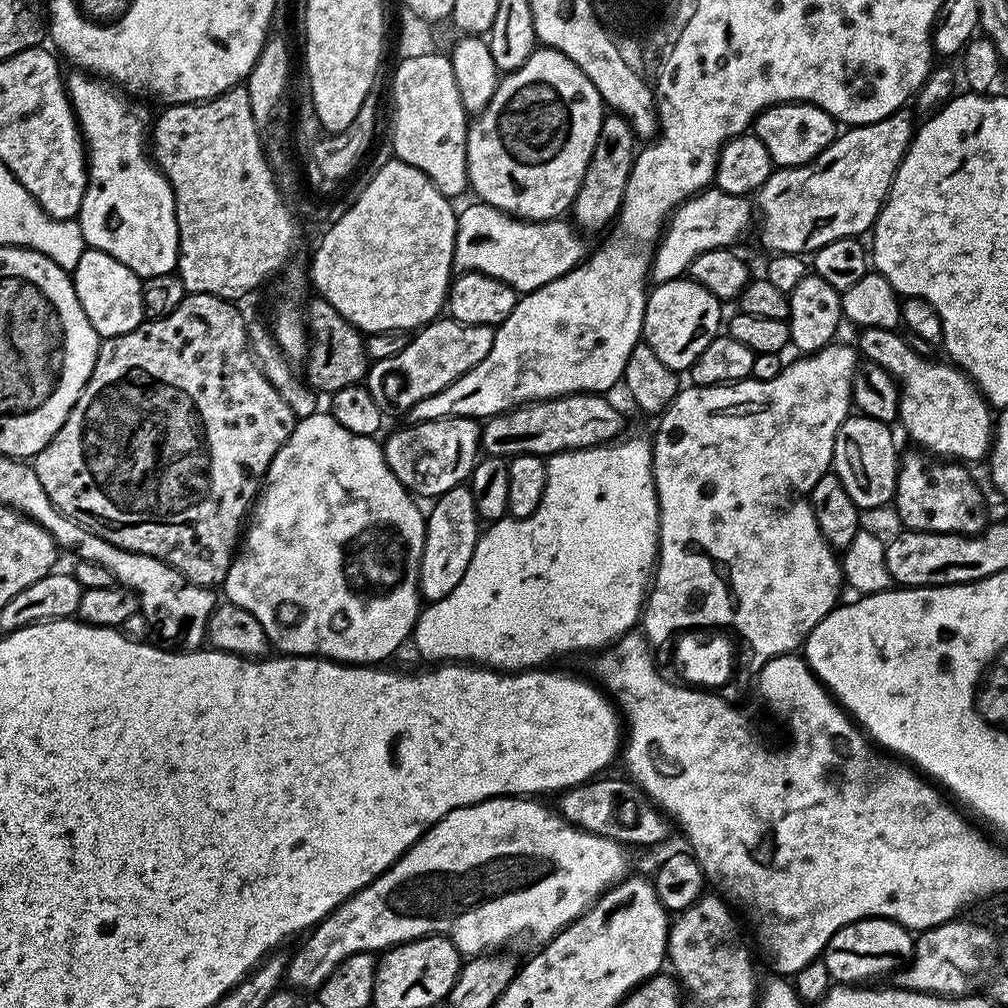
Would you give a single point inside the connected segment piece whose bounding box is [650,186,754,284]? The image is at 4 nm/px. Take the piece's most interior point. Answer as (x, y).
(712, 219)

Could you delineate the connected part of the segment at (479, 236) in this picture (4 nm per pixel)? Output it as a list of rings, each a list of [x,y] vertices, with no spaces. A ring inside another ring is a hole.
[[[471,203],[464,209],[461,207],[456,213],[452,267],[457,273],[486,274],[490,278],[498,278],[506,282],[515,292],[523,294],[538,290],[538,286],[546,286],[546,282],[554,282],[554,278],[574,270],[585,259],[584,240],[580,237],[583,235],[567,219],[522,220],[519,216],[509,216],[507,212],[498,210],[489,204]]]

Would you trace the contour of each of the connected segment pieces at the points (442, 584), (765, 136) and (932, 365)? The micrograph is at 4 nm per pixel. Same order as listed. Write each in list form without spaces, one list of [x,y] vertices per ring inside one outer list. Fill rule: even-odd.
[[[467,483],[446,490],[446,494],[435,497],[432,509],[427,509],[424,526],[424,549],[420,563],[420,594],[425,601],[441,600],[462,582],[466,566],[474,554],[474,546],[482,531],[482,521],[476,514],[476,503],[471,487]]]
[[[775,104],[773,108],[765,108],[763,112],[758,113],[754,135],[762,142],[762,146],[766,146],[776,168],[797,168],[818,158],[818,154],[822,154],[822,150],[826,150],[826,146],[830,146],[836,140],[838,122],[833,116],[826,114],[826,110],[813,104]]]
[[[866,328],[859,333],[858,352],[865,361],[885,368],[900,385],[899,423],[904,423],[913,445],[936,458],[947,458],[952,462],[983,461],[989,455],[994,435],[994,412],[980,389],[973,384],[971,378],[960,371],[955,364],[936,360],[932,356],[916,353],[907,344],[899,331],[890,328]]]

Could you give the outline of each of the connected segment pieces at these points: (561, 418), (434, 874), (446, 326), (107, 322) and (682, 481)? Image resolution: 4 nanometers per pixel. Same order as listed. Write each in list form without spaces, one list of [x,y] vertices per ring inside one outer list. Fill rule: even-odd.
[[[575,392],[557,400],[535,400],[533,404],[522,404],[497,416],[489,416],[480,430],[480,447],[489,456],[511,458],[534,454],[547,458],[558,452],[613,443],[623,433],[620,431],[624,428],[624,416],[608,399],[604,394]]]
[[[495,796],[493,800],[483,800],[477,804],[471,804],[465,808],[456,808],[450,814],[446,814],[439,822],[433,824],[419,840],[416,840],[400,857],[393,862],[388,869],[374,882],[370,882],[362,890],[358,890],[351,898],[342,901],[337,908],[331,912],[326,919],[321,920],[315,928],[311,929],[303,937],[304,945],[292,952],[286,975],[287,987],[293,990],[303,990],[305,993],[315,993],[346,958],[350,958],[359,952],[370,952],[373,954],[383,953],[395,944],[405,944],[411,940],[417,940],[423,936],[447,936],[448,941],[458,949],[465,957],[471,958],[481,954],[491,953],[493,950],[500,950],[503,944],[508,944],[511,940],[516,940],[519,936],[533,936],[539,942],[547,942],[556,933],[561,932],[568,924],[574,923],[581,914],[588,911],[596,899],[608,888],[613,888],[616,883],[629,875],[628,852],[625,845],[619,844],[616,840],[611,840],[605,836],[599,836],[593,832],[587,832],[585,828],[576,828],[568,823],[559,811],[547,808],[540,804],[536,798],[521,798],[518,796]]]
[[[437,318],[424,325],[409,339],[408,345],[390,358],[375,361],[368,369],[366,387],[381,412],[407,414],[415,403],[446,390],[450,382],[462,378],[466,370],[478,366],[490,346],[494,346],[495,327],[491,324],[460,324],[451,318]]]
[[[85,247],[82,258],[78,258],[78,266],[70,275],[78,302],[82,302],[90,326],[94,326],[101,338],[130,334],[130,330],[144,323],[141,277],[136,276],[134,270],[122,266],[118,258],[110,258],[110,254],[97,248]]]
[[[833,342],[822,350],[801,355],[800,360],[789,363],[780,371],[778,378],[769,380],[739,380],[736,384],[711,384],[705,388],[684,386],[670,402],[668,409],[659,413],[660,425],[654,439],[654,471],[656,473],[656,497],[660,507],[660,550],[656,553],[656,567],[644,602],[642,635],[645,640],[660,640],[676,628],[676,624],[741,624],[748,632],[752,644],[760,652],[772,652],[776,656],[795,653],[805,639],[837,607],[841,599],[840,586],[845,583],[841,561],[831,544],[820,532],[814,518],[809,496],[812,487],[832,467],[834,438],[842,422],[850,414],[852,402],[852,379],[858,367],[858,352],[848,344]]]

